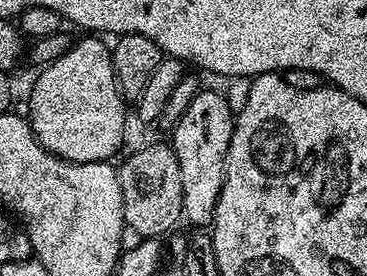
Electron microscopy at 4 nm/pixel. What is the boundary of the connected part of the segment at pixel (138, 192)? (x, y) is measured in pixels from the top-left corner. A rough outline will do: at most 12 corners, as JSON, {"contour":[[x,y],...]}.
{"contour":[[172,145],[120,163],[125,225],[160,239],[182,221]]}

